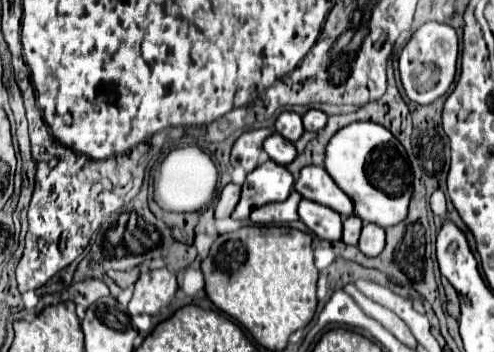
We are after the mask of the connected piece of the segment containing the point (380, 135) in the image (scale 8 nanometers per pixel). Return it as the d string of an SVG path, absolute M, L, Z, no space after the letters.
M352 122L340 128L326 146L324 168L354 202L354 214L382 228L406 218L412 196L412 168L404 146L376 122Z

